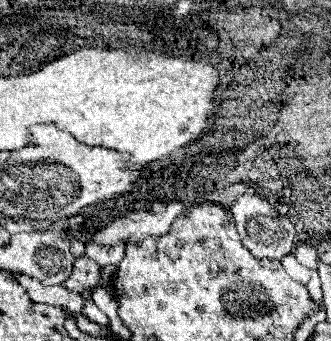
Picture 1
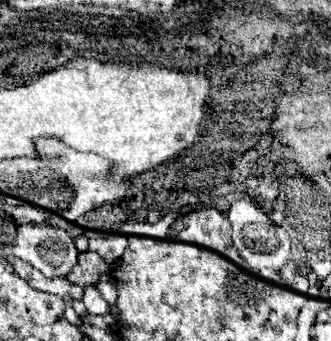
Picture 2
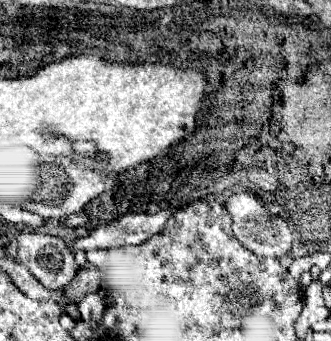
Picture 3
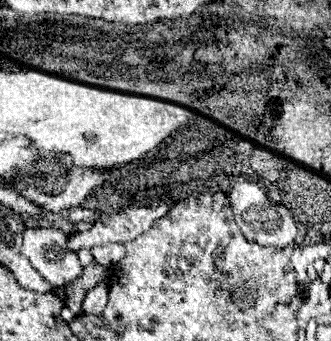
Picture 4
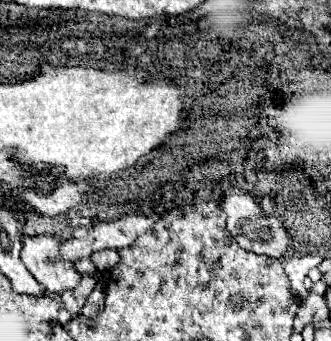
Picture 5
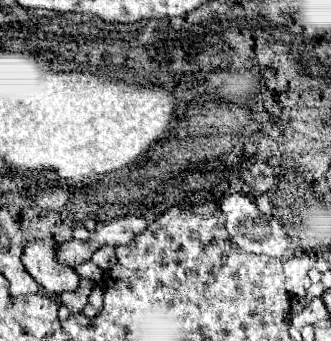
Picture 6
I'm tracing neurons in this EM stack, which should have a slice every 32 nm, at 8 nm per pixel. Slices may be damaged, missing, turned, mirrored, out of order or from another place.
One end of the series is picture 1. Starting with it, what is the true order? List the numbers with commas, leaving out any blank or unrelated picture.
1, 2, 3, 4, 5, 6

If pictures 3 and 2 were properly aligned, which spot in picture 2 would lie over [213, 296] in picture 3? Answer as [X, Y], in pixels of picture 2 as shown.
[216, 284]

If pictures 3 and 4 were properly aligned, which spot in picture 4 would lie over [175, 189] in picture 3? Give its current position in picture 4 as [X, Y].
[179, 180]

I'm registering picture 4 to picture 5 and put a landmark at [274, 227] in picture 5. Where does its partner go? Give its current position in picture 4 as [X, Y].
[280, 215]

